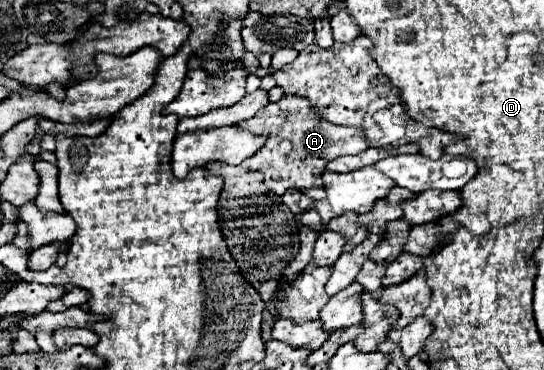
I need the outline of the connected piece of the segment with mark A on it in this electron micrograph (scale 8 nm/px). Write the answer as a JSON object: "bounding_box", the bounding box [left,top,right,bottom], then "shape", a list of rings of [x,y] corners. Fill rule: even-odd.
{"bounding_box":[237,96,369,200],"shape":[[[283,96],[279,102],[267,104],[263,110],[257,112],[257,116],[253,116],[251,120],[245,120],[237,126],[243,130],[251,130],[255,134],[267,136],[267,144],[253,158],[245,160],[243,166],[263,172],[267,188],[275,194],[283,194],[285,190],[295,186],[295,188],[303,190],[303,194],[307,194],[309,198],[321,200],[321,198],[325,198],[321,176],[325,172],[327,162],[331,162],[339,156],[345,156],[345,154],[359,154],[369,148],[363,130],[353,128],[353,126],[337,126],[337,124],[331,124],[331,122],[319,118],[319,114],[313,112],[311,102],[307,102],[307,98],[299,98],[299,96]],[[283,140],[291,142],[289,154],[279,154],[279,150],[277,150],[279,142],[283,142]]]}

